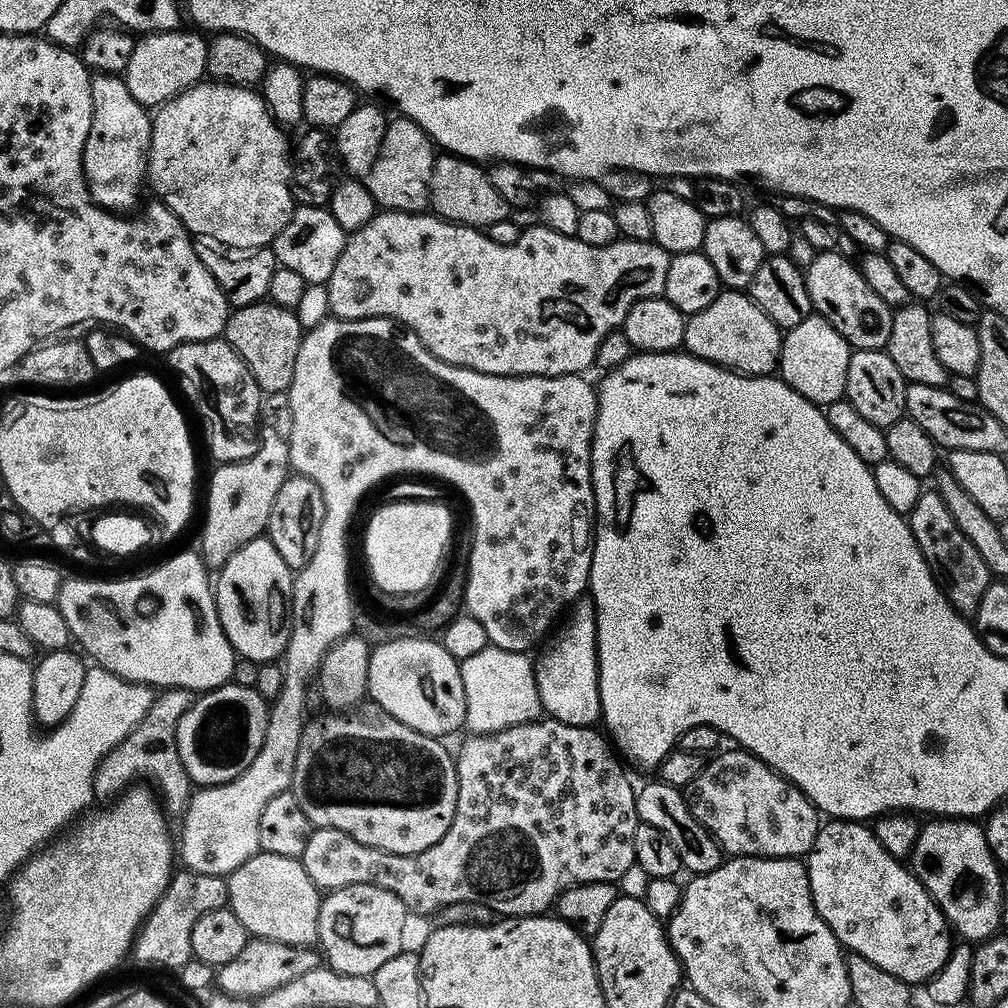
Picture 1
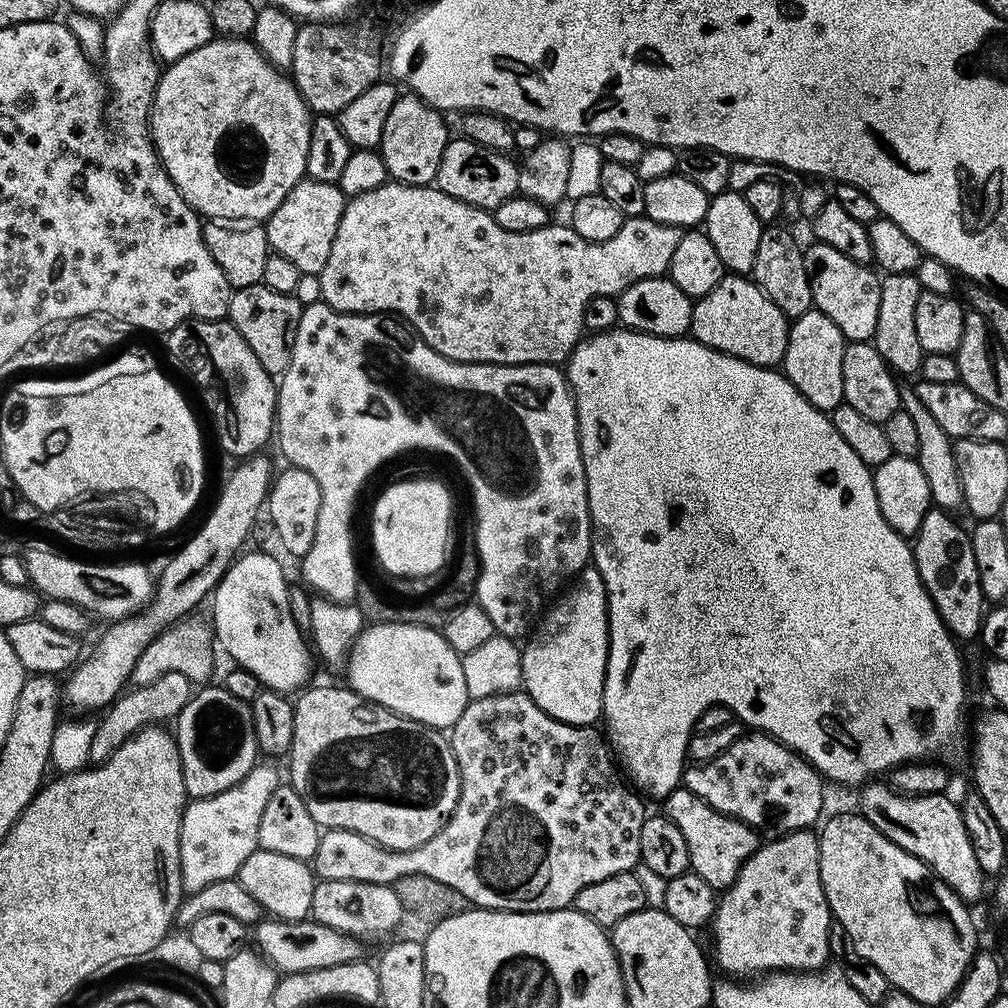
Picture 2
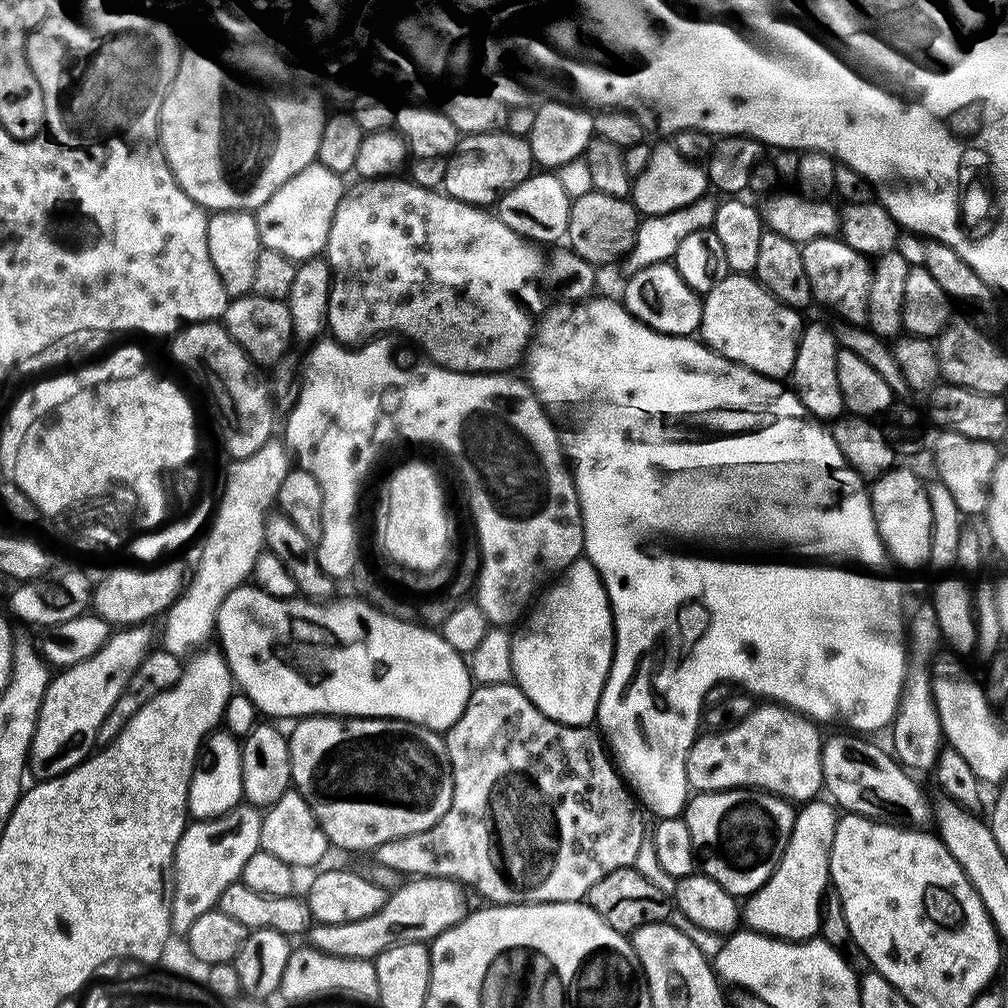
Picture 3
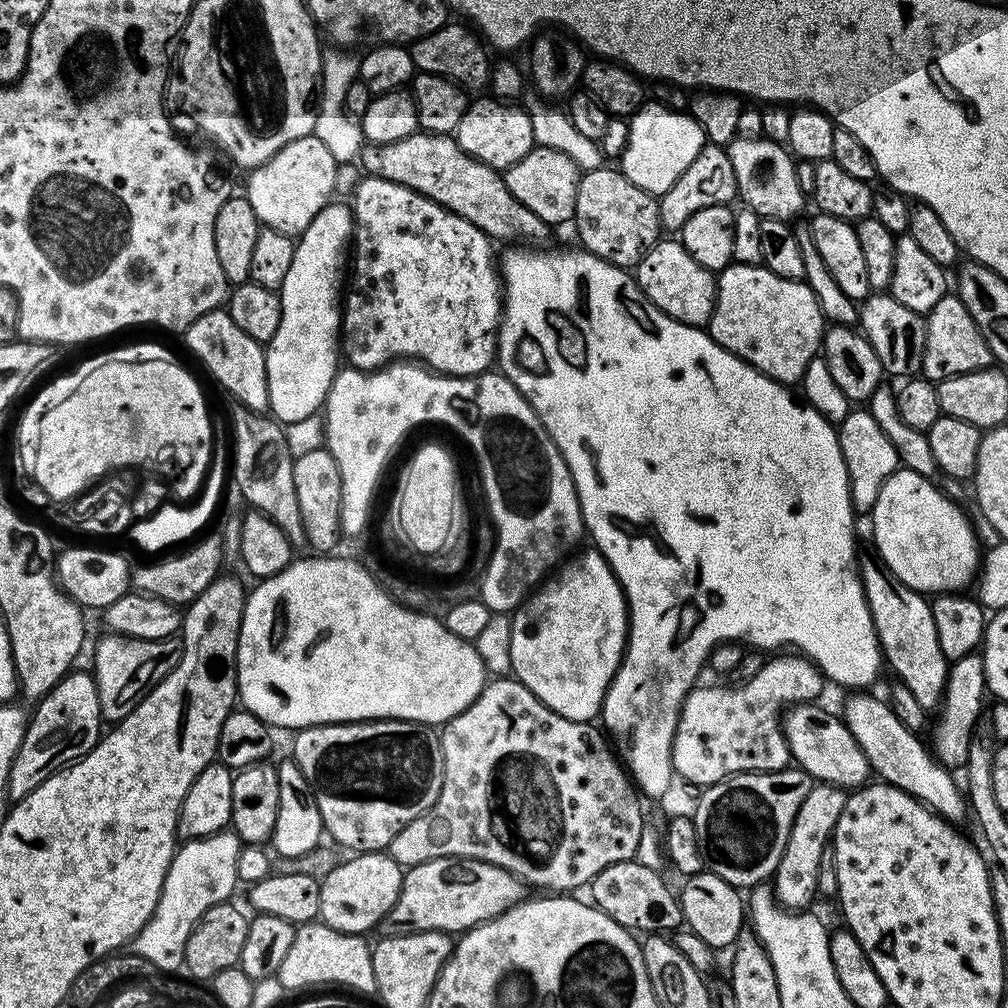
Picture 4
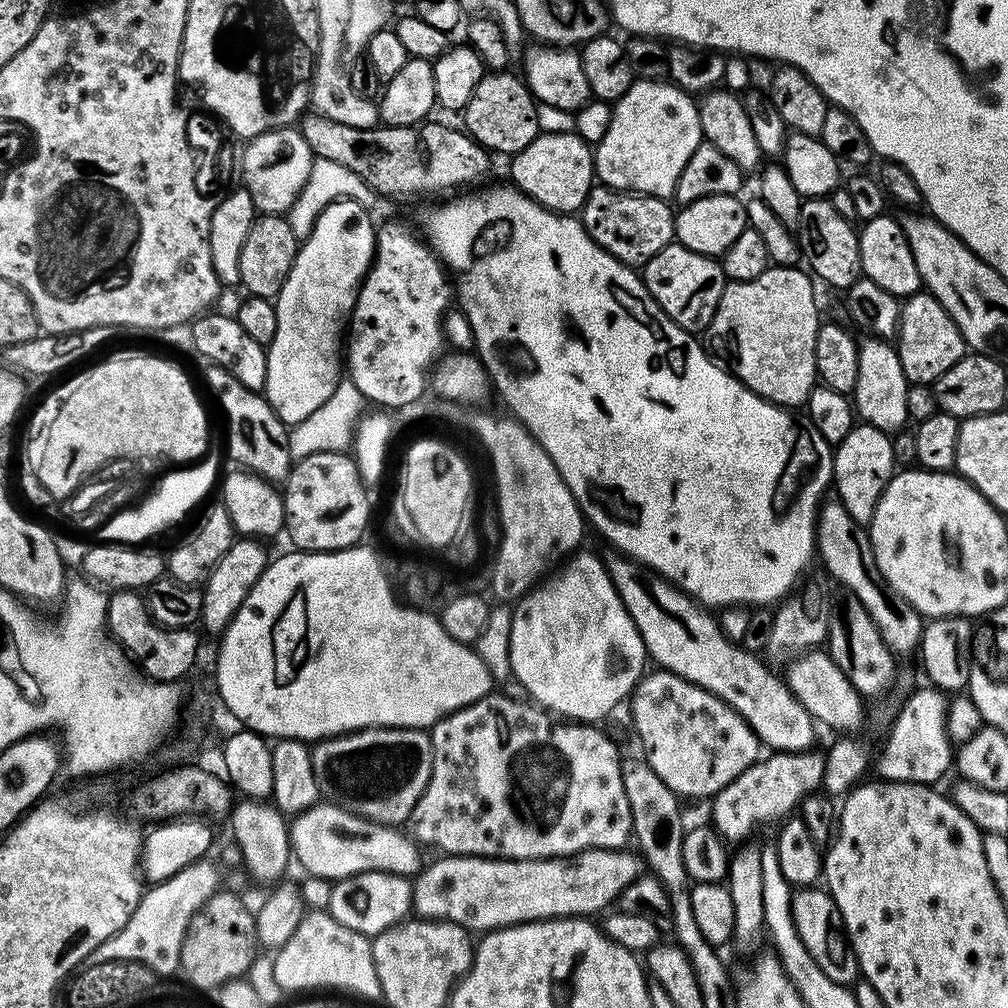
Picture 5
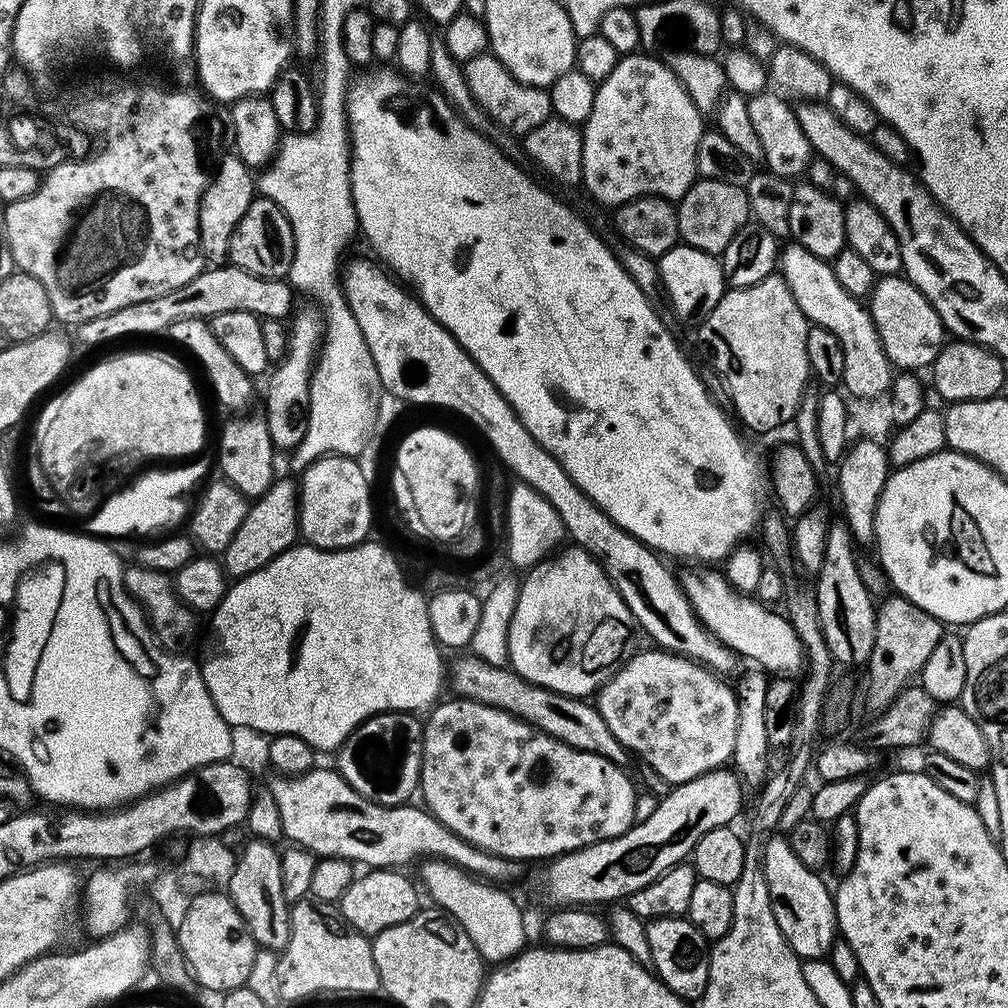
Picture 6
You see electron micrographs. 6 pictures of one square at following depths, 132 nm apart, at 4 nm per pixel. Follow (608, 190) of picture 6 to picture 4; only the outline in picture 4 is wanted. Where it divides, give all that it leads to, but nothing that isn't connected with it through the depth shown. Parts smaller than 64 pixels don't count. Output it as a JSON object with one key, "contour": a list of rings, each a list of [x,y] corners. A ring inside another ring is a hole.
{"contour":[[[644,102],[628,120],[628,145],[618,158],[618,168],[634,186],[659,198],[690,170],[690,164],[698,158],[705,143],[703,128],[694,117],[683,111],[675,112],[664,104]]]}

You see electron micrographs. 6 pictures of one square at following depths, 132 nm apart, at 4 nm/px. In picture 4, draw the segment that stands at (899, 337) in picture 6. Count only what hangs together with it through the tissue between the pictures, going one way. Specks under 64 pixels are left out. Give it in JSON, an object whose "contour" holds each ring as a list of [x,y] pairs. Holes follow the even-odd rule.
{"contour":[[[949,294],[926,314],[926,354],[922,376],[925,380],[939,382],[946,378],[975,372],[978,368],[987,368],[993,363],[992,348],[977,328],[974,318],[966,310],[959,296]]]}

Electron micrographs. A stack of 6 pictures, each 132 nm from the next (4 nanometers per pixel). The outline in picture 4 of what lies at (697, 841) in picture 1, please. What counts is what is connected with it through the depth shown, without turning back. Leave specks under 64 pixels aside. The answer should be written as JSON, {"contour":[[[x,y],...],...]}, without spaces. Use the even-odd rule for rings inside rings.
{"contour":[[[789,766],[780,772],[739,772],[737,776],[728,776],[716,784],[707,785],[701,791],[704,793],[694,811],[698,846],[705,869],[737,890],[751,890],[757,884],[771,881],[790,838],[790,821],[798,814],[802,802],[806,802],[806,794],[810,794],[813,786],[812,777],[799,766]]]}

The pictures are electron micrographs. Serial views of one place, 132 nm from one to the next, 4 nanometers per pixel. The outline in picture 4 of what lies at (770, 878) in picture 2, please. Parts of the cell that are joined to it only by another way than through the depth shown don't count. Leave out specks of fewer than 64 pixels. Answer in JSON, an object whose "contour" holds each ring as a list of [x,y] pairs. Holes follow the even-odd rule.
{"contour":[[[817,783],[810,794],[806,794],[806,802],[802,802],[798,814],[790,821],[790,838],[774,877],[776,899],[783,907],[804,910],[809,907],[808,903],[812,899],[817,899],[819,862],[822,852],[831,841],[845,799],[845,789],[837,788],[835,784]]]}

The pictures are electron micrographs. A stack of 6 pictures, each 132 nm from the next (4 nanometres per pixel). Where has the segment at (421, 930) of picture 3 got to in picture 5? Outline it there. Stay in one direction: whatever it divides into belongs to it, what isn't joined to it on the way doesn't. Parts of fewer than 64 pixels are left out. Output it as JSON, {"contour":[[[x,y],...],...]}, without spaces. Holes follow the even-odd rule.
{"contour":[[[587,848],[585,852],[575,852],[572,856],[553,856],[551,860],[502,860],[487,856],[449,856],[441,855],[432,865],[425,867],[415,877],[412,886],[412,907],[417,917],[425,920],[448,920],[452,924],[462,924],[473,933],[487,934],[498,928],[510,928],[513,924],[529,924],[532,920],[555,920],[557,918],[592,918],[595,912],[600,912],[608,903],[615,901],[630,882],[634,882],[645,871],[646,865],[635,851],[619,848]]]}

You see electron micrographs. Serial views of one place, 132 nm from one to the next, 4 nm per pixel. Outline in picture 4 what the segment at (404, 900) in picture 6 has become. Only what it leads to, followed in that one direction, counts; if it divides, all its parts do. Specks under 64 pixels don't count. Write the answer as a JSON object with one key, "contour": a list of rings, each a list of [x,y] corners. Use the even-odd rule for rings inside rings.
{"contour":[[[387,851],[362,852],[329,870],[320,880],[319,919],[326,926],[351,936],[368,934],[390,914],[402,890],[405,869]]]}

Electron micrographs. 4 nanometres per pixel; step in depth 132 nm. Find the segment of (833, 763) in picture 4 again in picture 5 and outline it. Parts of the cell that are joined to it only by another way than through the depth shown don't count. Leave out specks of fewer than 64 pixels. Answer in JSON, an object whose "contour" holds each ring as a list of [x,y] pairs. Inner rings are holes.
{"contour":[[[612,555],[616,556],[607,557],[606,560],[612,584],[616,587],[616,593],[620,595],[620,601],[626,606],[630,618],[642,634],[647,655],[651,659],[653,656],[663,671],[681,676],[683,680],[688,680],[691,684],[712,692],[720,700],[725,700],[756,731],[761,745],[768,747],[769,744],[769,749],[777,752],[806,752],[815,745],[812,743],[816,740],[817,725],[811,714],[796,701],[796,695],[788,689],[787,683],[781,677],[779,680],[774,673],[768,672],[759,655],[750,653],[739,643],[729,640],[720,628],[719,619],[711,611],[701,607],[688,593],[677,588],[671,580],[664,579],[630,556]]]}

